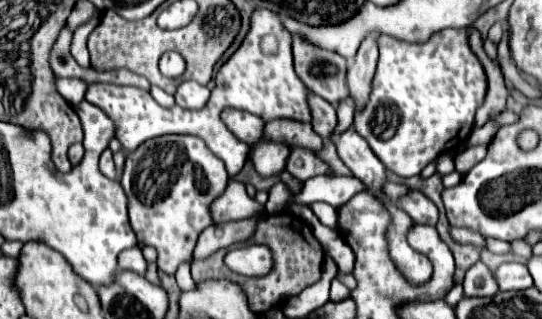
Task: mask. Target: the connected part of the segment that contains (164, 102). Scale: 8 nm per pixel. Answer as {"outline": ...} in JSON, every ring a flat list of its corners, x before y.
{"outline":[[152,87,150,93,162,107,172,107,172,105,174,105,174,97,168,95,166,91,162,91,160,87]]}

